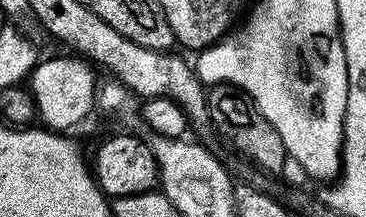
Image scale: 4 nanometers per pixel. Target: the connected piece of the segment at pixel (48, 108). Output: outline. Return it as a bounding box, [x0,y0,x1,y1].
[30,56,98,131]

